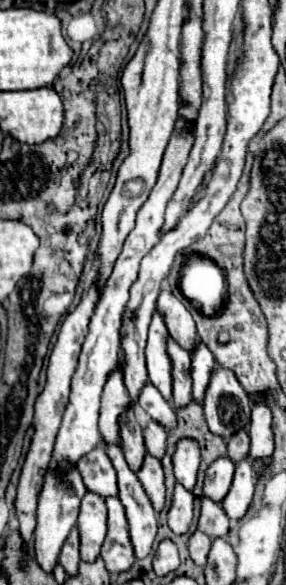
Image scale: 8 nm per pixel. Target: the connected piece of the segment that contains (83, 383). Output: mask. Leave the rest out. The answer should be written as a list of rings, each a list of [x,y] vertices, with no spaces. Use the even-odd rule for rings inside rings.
[[[176,122],[174,128],[174,136],[168,142],[168,148],[164,152],[164,160],[160,166],[160,174],[158,174],[158,182],[150,192],[150,198],[144,202],[144,206],[140,208],[140,214],[136,218],[136,226],[134,230],[128,234],[124,248],[116,260],[116,266],[112,270],[112,276],[108,278],[100,302],[96,306],[94,316],[90,318],[90,330],[86,334],[80,358],[78,358],[78,368],[76,374],[72,376],[72,386],[70,386],[70,400],[62,418],[62,426],[58,430],[56,442],[54,442],[54,452],[52,452],[52,460],[48,470],[58,472],[58,474],[68,474],[72,468],[76,468],[78,460],[82,456],[86,456],[90,450],[94,450],[100,444],[100,432],[96,430],[98,426],[98,410],[100,410],[100,394],[104,388],[104,382],[108,378],[108,374],[112,372],[112,366],[116,366],[116,358],[120,352],[120,326],[122,326],[122,312],[126,308],[126,302],[130,298],[130,286],[136,282],[138,278],[138,270],[140,270],[140,260],[152,250],[152,246],[158,242],[160,238],[160,226],[164,224],[164,208],[168,204],[168,198],[172,198],[174,190],[176,190],[176,182],[180,180],[184,162],[188,160],[194,136],[192,132],[186,132],[190,124],[184,122]]]

